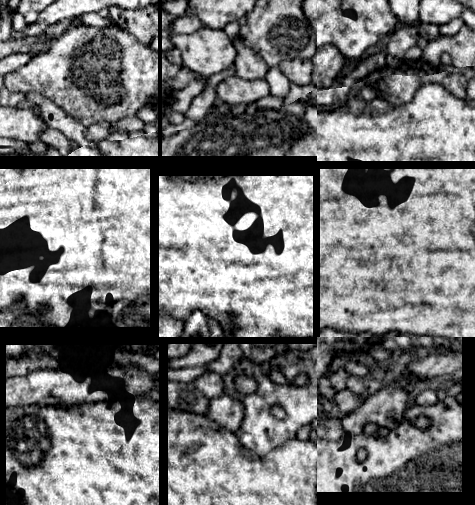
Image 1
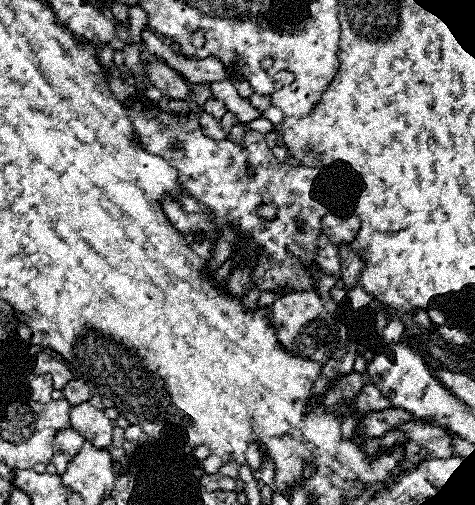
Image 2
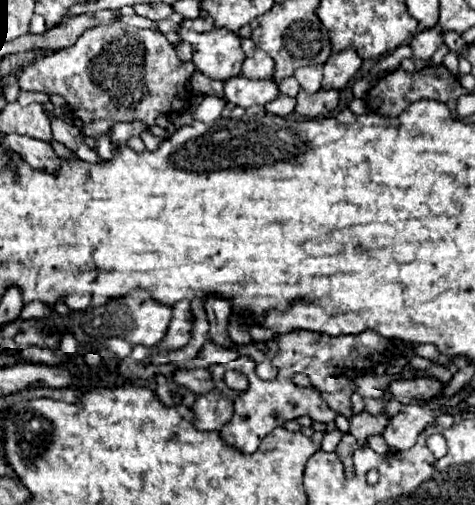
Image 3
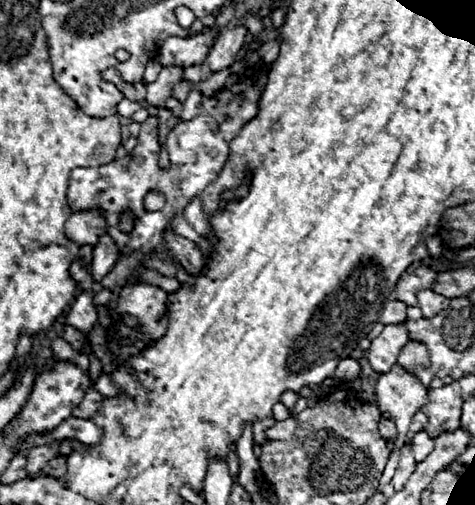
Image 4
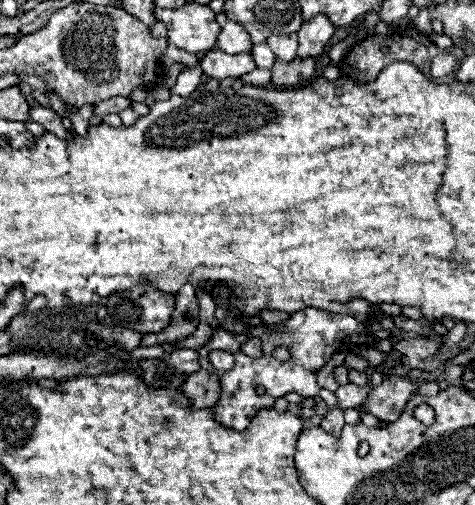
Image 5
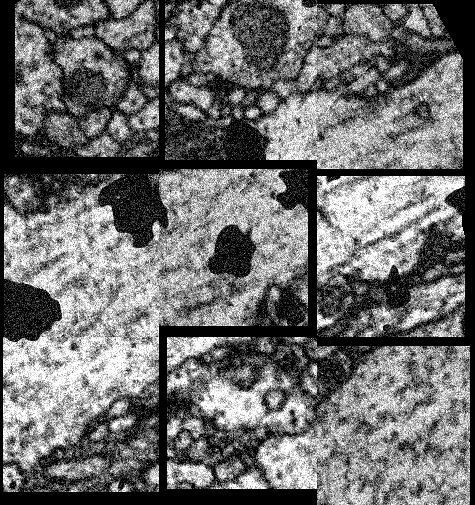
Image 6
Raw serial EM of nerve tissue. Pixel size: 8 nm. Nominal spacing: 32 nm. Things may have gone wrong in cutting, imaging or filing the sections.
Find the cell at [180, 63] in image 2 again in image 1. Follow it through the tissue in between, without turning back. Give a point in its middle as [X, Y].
[387, 408]

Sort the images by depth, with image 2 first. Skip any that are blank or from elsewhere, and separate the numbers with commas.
2, 4, 3, 5, 1, 6

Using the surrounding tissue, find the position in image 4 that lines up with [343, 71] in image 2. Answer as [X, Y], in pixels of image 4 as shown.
[49, 80]

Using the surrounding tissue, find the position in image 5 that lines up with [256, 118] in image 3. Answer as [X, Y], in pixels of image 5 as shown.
[233, 90]

